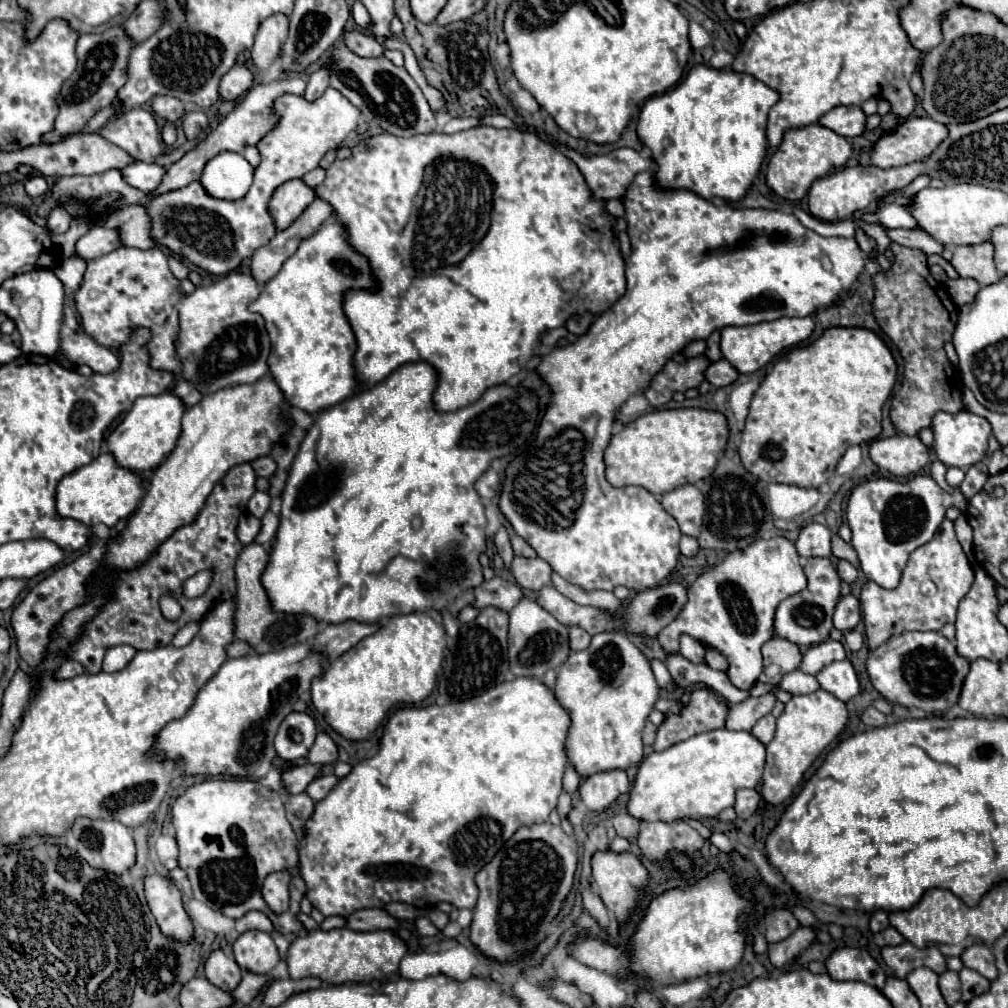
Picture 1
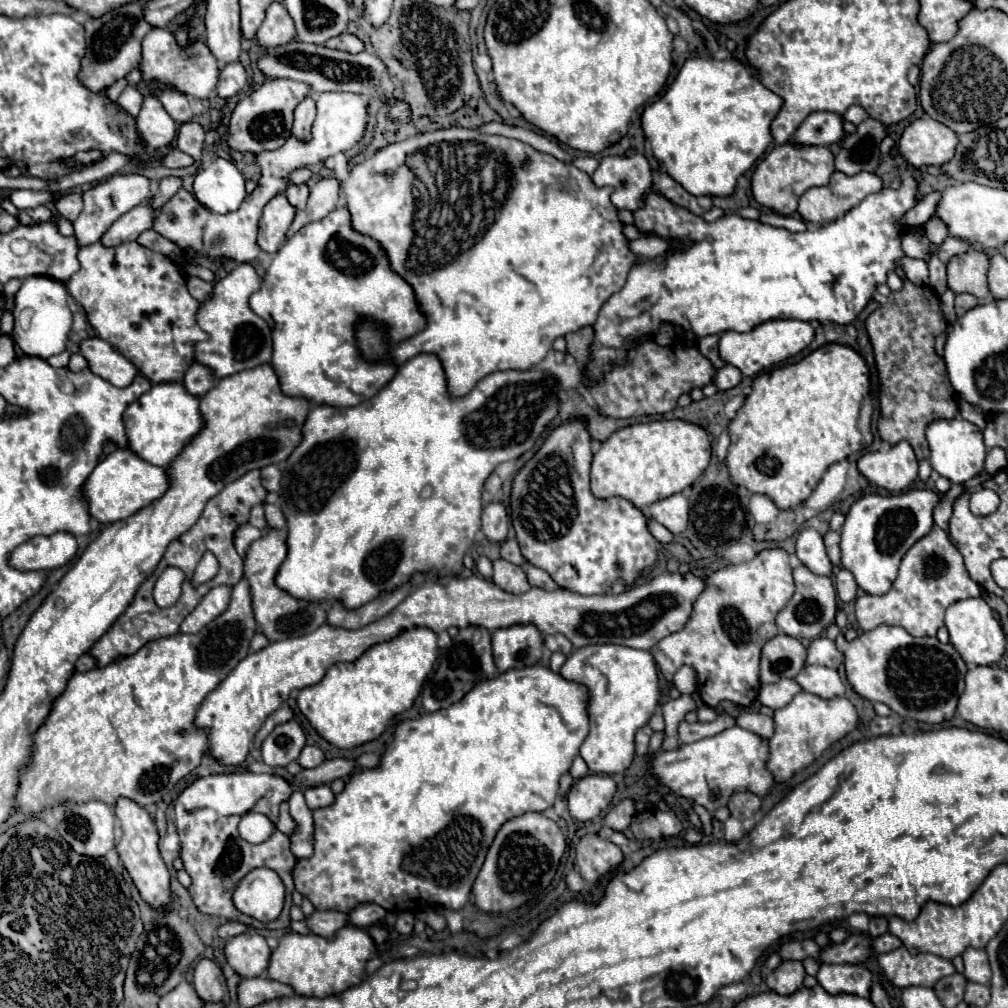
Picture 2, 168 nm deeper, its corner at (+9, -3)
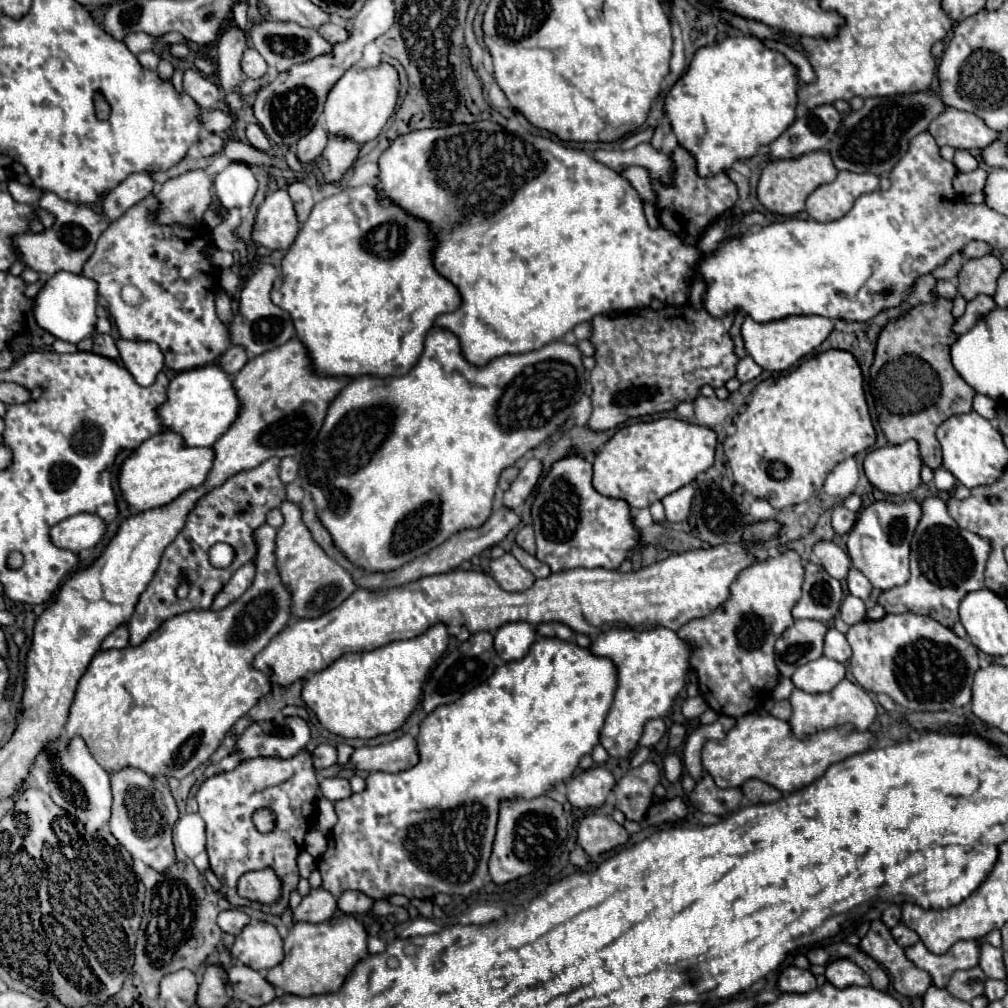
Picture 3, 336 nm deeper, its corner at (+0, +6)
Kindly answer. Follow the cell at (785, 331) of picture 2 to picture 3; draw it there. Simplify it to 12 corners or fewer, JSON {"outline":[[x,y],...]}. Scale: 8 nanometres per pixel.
{"outline":[[793,315],[771,323],[747,317],[747,353],[781,373],[819,347],[833,321]]}

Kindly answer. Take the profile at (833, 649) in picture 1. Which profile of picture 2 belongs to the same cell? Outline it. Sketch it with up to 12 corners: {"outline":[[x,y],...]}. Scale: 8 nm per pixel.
{"outline":[[826,636],[810,642],[806,664],[838,668],[844,654]]}

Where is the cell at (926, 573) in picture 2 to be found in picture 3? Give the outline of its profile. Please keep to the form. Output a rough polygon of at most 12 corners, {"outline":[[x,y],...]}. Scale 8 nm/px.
{"outline":[[939,497],[921,503],[911,577],[879,595],[887,613],[945,627],[985,587],[989,539],[957,527]]}

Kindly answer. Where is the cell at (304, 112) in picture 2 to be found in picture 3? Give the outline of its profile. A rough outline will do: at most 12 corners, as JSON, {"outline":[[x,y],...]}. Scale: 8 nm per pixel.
{"outline":[[317,123],[299,143],[301,163],[319,159],[327,145],[327,131]]}

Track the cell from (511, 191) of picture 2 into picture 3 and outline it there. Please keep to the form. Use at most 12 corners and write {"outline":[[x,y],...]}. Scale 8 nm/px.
{"outline":[[477,121],[377,185],[473,365],[689,299],[703,253],[591,153]]}

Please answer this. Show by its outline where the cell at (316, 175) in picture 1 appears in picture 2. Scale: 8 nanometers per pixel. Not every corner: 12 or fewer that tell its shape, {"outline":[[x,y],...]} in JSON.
{"outline":[[292,184],[286,198],[298,210],[306,206],[308,184]]}

